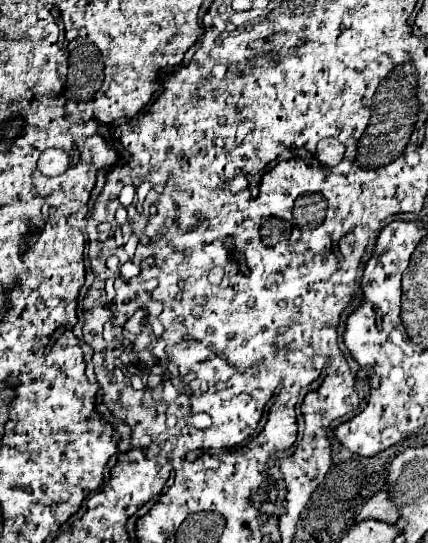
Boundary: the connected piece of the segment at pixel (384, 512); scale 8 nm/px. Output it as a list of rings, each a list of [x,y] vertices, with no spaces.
[[[386,489],[378,491],[358,513],[356,521],[364,521],[364,519],[378,519],[378,521],[386,521],[386,523],[396,523],[400,519],[400,511],[398,507],[392,503],[390,493]]]

